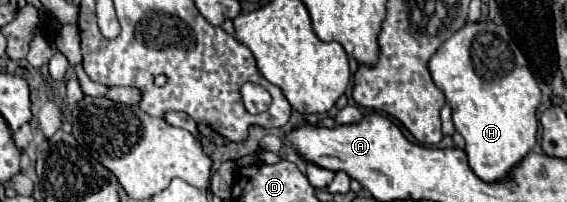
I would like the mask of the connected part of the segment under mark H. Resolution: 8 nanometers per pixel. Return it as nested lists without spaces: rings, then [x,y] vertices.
[[[489,19],[467,23],[439,47],[429,69],[453,109],[453,123],[465,139],[469,167],[485,183],[507,179],[537,143],[539,123],[535,113],[541,103],[541,89],[507,27]]]

